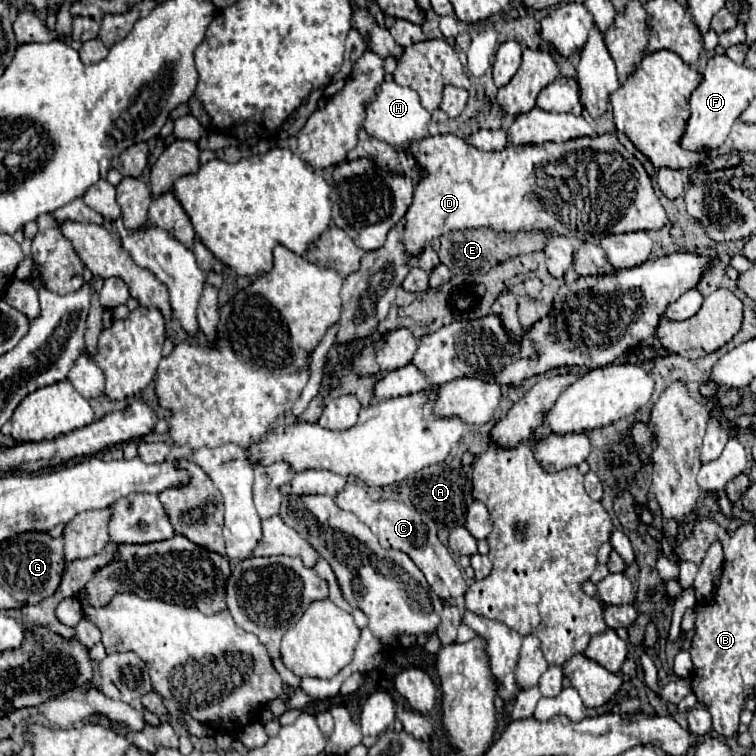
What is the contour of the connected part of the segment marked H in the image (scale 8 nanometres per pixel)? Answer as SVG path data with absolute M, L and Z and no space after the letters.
M383 82L377 90L377 96L365 104L365 120L361 124L361 128L373 136L373 138L379 138L391 146L407 146L411 140L419 140L419 138L425 138L429 136L429 120L431 120L431 114L421 106L419 102L419 96L415 90L411 88L403 88L395 82Z

